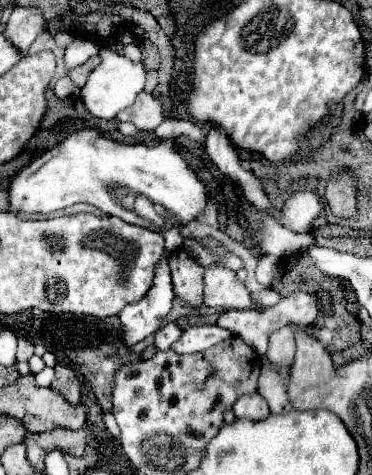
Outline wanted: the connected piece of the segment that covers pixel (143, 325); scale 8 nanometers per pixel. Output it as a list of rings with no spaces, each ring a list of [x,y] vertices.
[[[163,257],[161,265],[157,265],[155,271],[155,283],[149,289],[149,293],[139,299],[137,303],[127,305],[119,319],[123,329],[123,341],[127,345],[135,345],[149,335],[153,335],[157,329],[163,327],[173,301],[173,287],[171,287],[171,275],[167,257]]]

